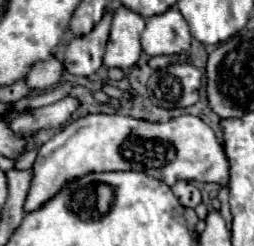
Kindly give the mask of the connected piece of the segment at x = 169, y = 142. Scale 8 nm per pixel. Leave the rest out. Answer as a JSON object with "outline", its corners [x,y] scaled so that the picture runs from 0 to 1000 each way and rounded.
{"outline":[[[339,463],[276,496],[213,561],[157,593],[126,691],[134,732],[94,829],[102,862],[142,854],[197,813],[268,732],[346,699],[543,691],[630,724],[661,756],[685,756],[701,732],[850,740],[866,756],[898,748],[898,650],[882,602],[843,553],[835,520],[780,472],[701,472],[661,496],[583,496],[480,463]]]}

